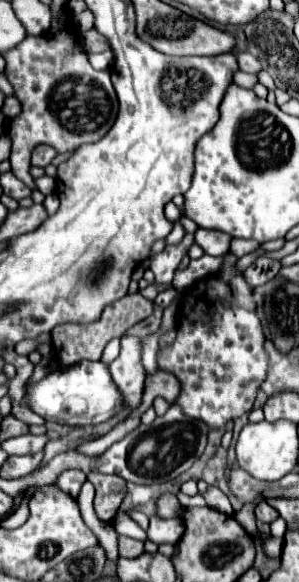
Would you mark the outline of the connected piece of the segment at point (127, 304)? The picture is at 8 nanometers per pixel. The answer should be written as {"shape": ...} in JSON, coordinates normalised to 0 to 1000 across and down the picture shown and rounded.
{"shape":[[[462,500],[455,503],[428,503],[421,510],[381,517],[381,524],[361,524],[334,545],[334,552],[308,555],[308,558],[194,558],[174,569],[174,600],[187,610],[187,620],[201,627],[247,627],[268,624],[281,617],[294,620],[334,620],[341,603],[355,596],[355,589],[381,579],[408,579],[441,558],[455,558],[462,552],[502,545],[515,538],[515,521],[495,517],[488,510],[475,510]]]}

